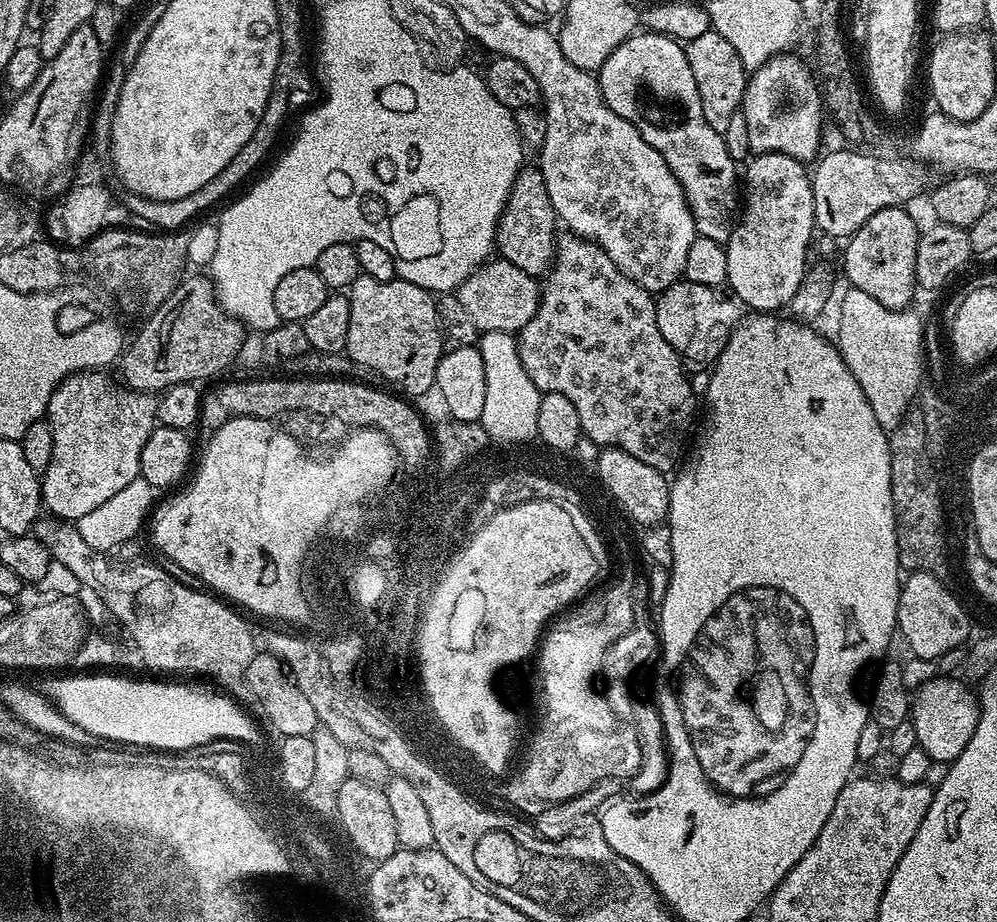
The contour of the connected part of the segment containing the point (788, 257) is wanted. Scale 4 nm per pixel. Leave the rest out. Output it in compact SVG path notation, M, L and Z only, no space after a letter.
M761 152L753 155L751 159L747 161L746 167L748 167L748 181L743 181L742 184L742 211L739 213L736 228L732 231L732 236L727 242L726 254L726 270L728 271L728 283L727 287L732 288L731 295L735 297L741 305L746 306L749 304L749 309L755 310L760 314L772 314L783 306L791 305L794 294L798 290L798 286L804 280L804 273L806 271L806 265L808 260L808 243L812 240L812 232L814 233L814 225L816 219L814 218L814 198L812 197L812 177L809 169L805 167L803 163L794 158L790 158L786 154L778 154L777 152Z

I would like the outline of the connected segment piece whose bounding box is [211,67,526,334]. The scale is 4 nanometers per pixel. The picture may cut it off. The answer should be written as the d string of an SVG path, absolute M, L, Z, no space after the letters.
M436 67L433 72L408 72L404 76L408 84L412 84L412 92L404 88L404 84L384 84L380 92L376 88L364 88L361 84L352 84L344 88L337 86L332 100L328 100L325 108L316 112L316 116L308 116L308 124L304 124L304 132L300 132L300 140L283 149L280 161L269 170L241 200L236 200L220 216L220 225L216 228L216 249L212 252L212 280L216 299L221 308L230 316L236 317L241 324L252 328L258 334L265 334L280 326L280 315L274 310L274 286L290 274L290 270L311 268L315 265L318 254L326 250L326 246L335 244L351 244L357 240L369 240L382 246L390 255L396 257L396 275L399 279L410 282L414 286L422 286L433 294L451 293L459 288L472 272L485 263L493 255L496 245L496 227L504 207L508 201L510 190L525 163L526 145L516 129L516 117L513 109L507 108L494 94L490 94L487 79L468 68L452 68L444 72Z

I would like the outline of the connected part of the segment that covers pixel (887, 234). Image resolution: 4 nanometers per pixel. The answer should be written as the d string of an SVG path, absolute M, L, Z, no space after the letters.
M904 206L883 208L866 218L864 225L847 237L844 248L844 276L851 287L870 294L887 308L907 309L912 295L918 292L915 276L915 255L921 229Z

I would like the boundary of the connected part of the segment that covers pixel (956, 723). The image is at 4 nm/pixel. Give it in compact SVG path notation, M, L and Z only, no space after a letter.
M937 674L932 679L925 681L920 687L917 687L910 696L910 719L914 726L914 734L919 748L926 750L926 754L931 760L937 760L943 764L948 764L966 750L966 742L976 732L978 718L980 717L980 702L975 691L972 692L960 680L952 680L951 675Z

